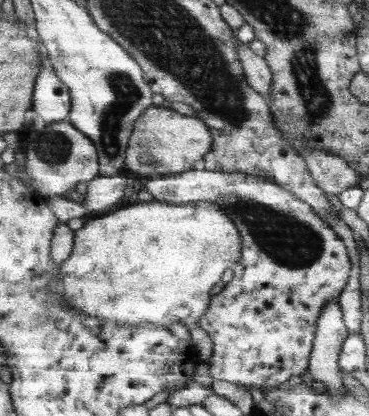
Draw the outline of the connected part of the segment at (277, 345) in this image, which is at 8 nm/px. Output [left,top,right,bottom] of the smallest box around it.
[144,169,351,392]

